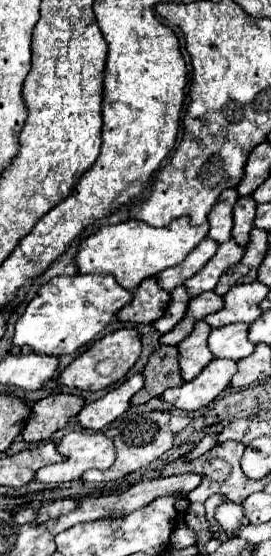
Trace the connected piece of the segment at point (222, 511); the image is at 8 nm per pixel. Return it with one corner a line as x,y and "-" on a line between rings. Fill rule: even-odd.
222,502
218,508
216,508
216,520
220,524
220,528
228,534
228,536
234,536
234,530
240,528
240,526
246,526
250,524
248,518
244,516
244,506
242,504
236,504
236,502

